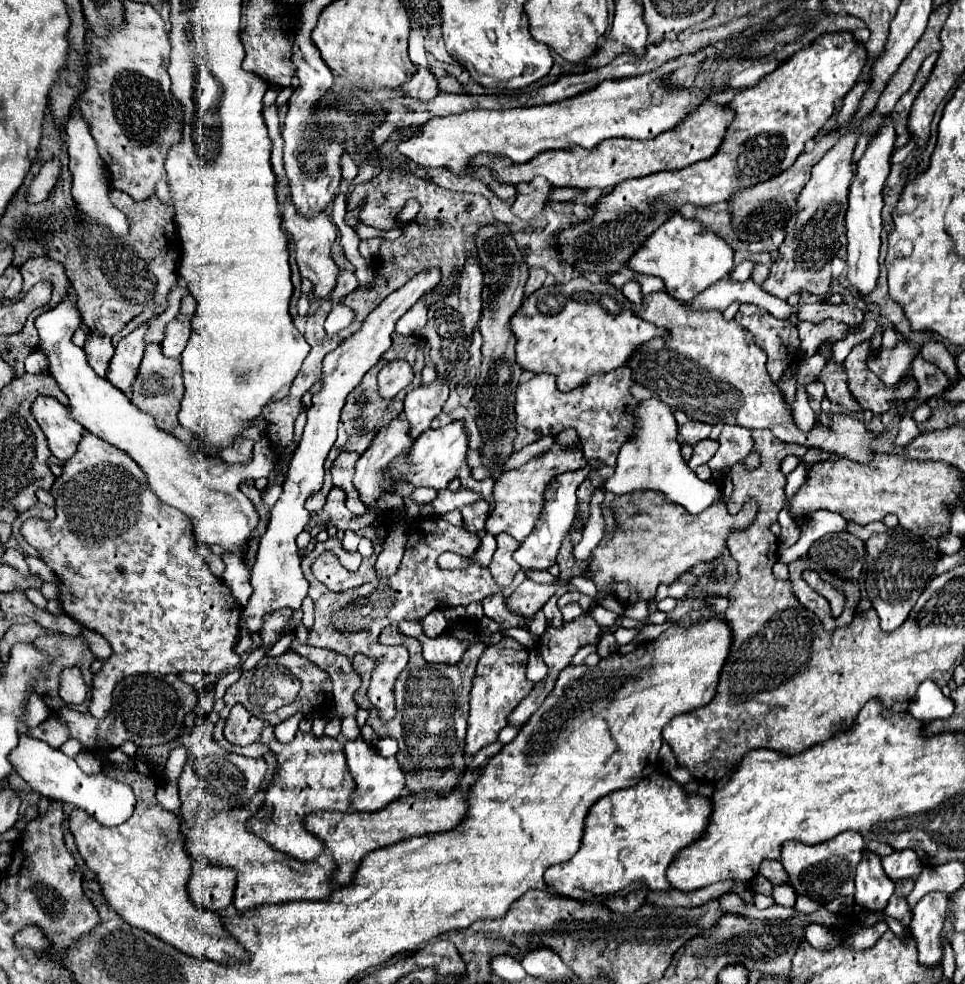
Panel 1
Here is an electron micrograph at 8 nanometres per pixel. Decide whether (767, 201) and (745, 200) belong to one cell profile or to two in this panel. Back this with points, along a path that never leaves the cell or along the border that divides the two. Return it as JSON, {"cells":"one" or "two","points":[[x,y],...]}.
{"cells":"one","points":[[757,203]]}

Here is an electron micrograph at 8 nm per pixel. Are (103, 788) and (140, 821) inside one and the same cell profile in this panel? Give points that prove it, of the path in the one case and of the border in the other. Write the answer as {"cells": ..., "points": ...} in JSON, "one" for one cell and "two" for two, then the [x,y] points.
{"cells":"two","points":[[103,825],[106,827],[117,827],[125,823],[135,811],[136,796],[130,786],[120,783],[115,779],[110,779],[102,771]]}

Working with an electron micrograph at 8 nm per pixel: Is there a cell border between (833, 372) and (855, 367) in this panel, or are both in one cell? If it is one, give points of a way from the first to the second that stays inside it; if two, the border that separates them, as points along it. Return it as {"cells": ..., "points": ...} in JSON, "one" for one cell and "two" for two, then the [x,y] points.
{"cells":"two","points":[[843,363],[844,369],[847,373],[847,378],[849,379],[850,393],[854,395],[856,401],[863,407],[863,409]]}

